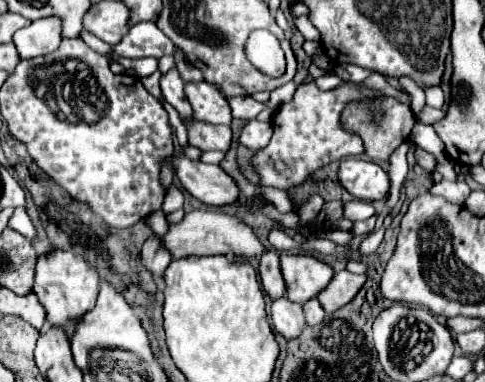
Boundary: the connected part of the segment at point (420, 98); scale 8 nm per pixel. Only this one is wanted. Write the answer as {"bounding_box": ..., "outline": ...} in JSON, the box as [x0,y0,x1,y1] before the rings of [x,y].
{"bounding_box":[400,77,425,114],"outline":[[[400,77],[400,84],[411,95],[411,109],[414,114],[418,114],[425,105],[424,91],[410,78]]]}

